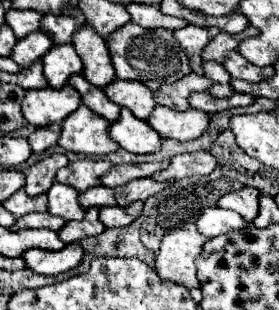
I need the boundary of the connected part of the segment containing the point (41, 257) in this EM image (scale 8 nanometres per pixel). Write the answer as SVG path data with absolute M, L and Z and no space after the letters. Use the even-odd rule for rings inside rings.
M74 242L74 244L64 246L58 252L42 250L42 248L26 250L22 254L22 260L36 274L56 276L56 274L62 274L62 272L68 272L68 270L76 268L82 262L82 254L84 254L82 246L78 242Z

